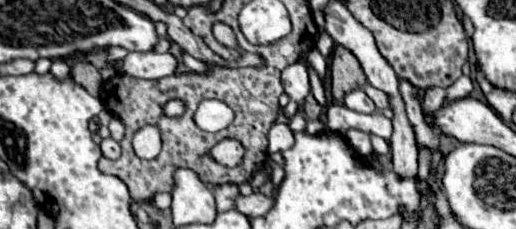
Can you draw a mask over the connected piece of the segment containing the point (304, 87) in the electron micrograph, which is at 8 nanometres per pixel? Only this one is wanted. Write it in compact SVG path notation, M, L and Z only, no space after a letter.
M295 62L287 66L281 74L281 84L285 88L285 94L289 96L289 104L282 109L287 118L291 118L299 104L305 100L307 94L311 94L311 84L309 84L309 68L303 62Z

